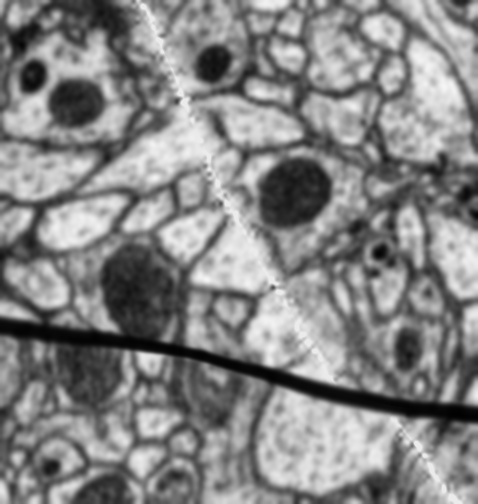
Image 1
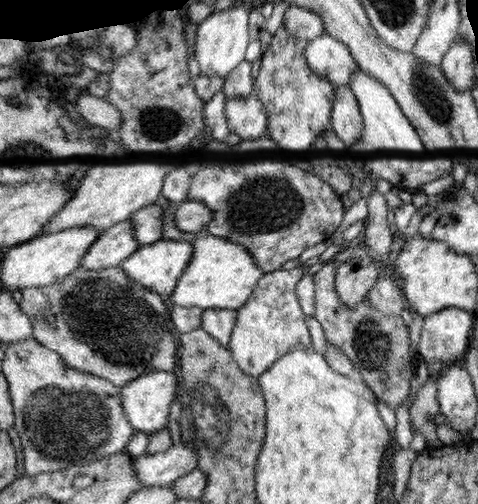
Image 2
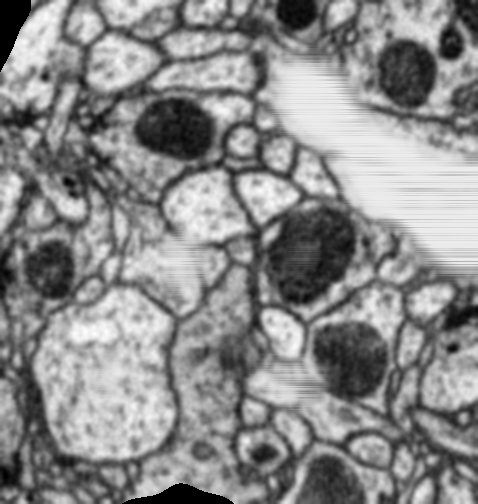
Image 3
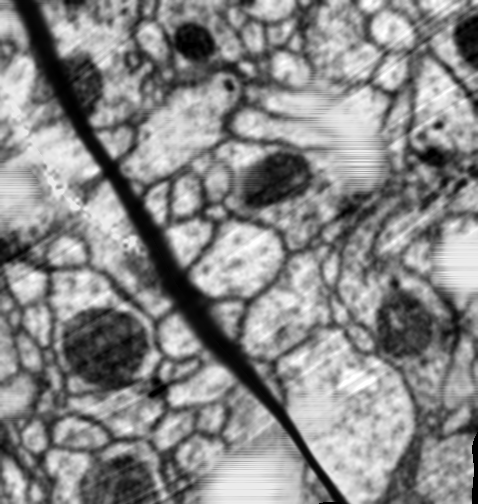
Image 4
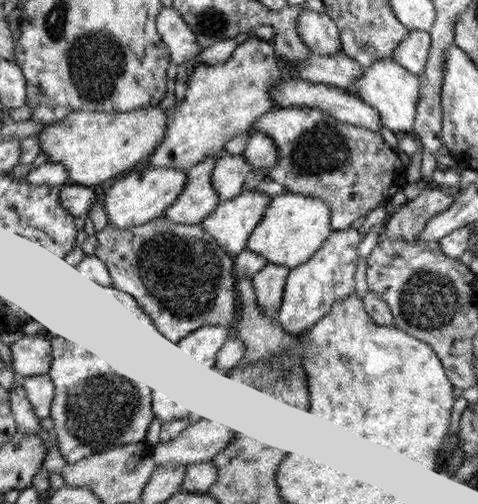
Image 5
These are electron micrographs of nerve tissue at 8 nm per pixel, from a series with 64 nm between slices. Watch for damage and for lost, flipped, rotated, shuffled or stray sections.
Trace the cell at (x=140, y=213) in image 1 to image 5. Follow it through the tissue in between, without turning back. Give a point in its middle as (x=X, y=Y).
(x=197, y=201)

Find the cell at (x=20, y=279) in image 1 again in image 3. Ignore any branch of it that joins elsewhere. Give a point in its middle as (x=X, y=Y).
(x=406, y=264)

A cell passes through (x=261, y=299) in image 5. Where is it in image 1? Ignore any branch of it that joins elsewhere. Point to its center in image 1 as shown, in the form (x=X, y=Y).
(x=232, y=310)

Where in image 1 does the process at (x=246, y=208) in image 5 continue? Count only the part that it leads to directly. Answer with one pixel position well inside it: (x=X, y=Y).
(x=186, y=236)

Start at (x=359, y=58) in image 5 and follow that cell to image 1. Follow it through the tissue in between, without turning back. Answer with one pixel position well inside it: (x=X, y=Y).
(x=338, y=60)

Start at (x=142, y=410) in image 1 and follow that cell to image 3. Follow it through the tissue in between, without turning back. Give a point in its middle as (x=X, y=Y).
(x=262, y=385)

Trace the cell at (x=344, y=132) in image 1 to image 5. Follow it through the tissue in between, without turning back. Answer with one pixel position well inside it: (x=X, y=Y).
(x=388, y=90)

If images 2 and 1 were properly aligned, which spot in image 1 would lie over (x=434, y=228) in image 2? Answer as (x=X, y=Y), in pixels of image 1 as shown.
(x=471, y=216)

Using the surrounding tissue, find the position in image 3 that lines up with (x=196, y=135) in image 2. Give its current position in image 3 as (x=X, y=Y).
(x=264, y=19)

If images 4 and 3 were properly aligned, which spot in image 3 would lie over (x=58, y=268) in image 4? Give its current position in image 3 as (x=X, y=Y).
(x=395, y=288)

